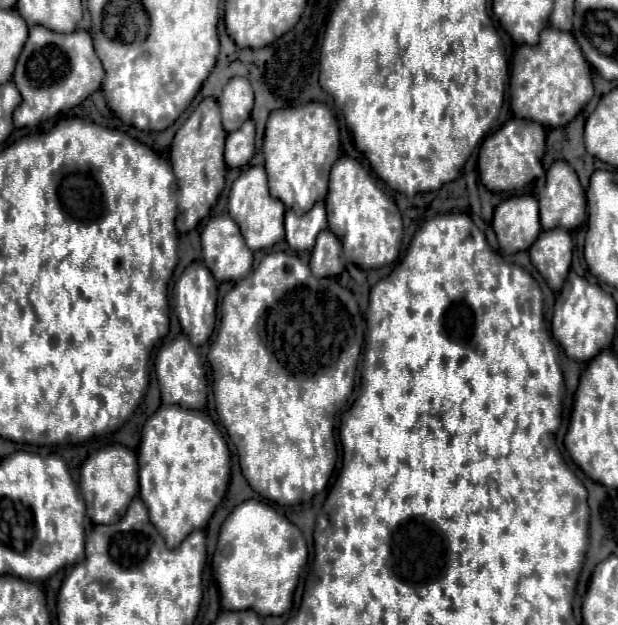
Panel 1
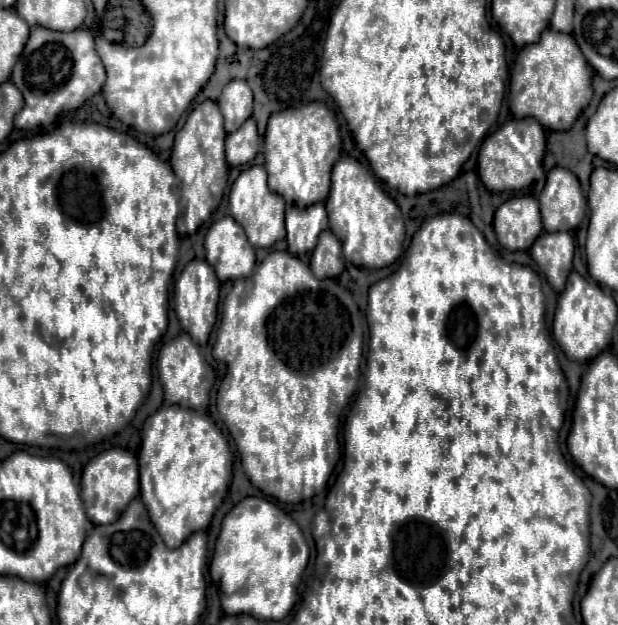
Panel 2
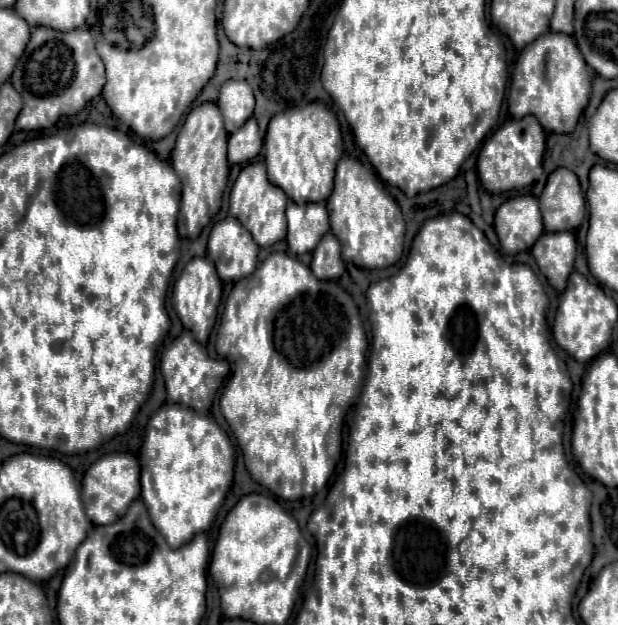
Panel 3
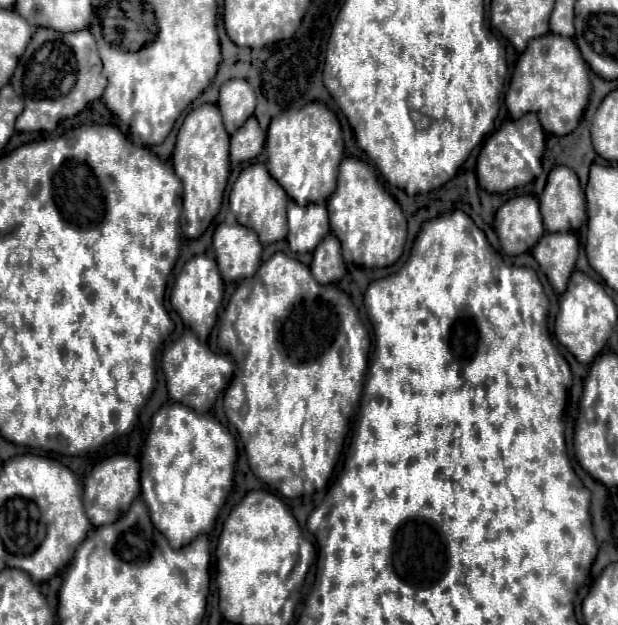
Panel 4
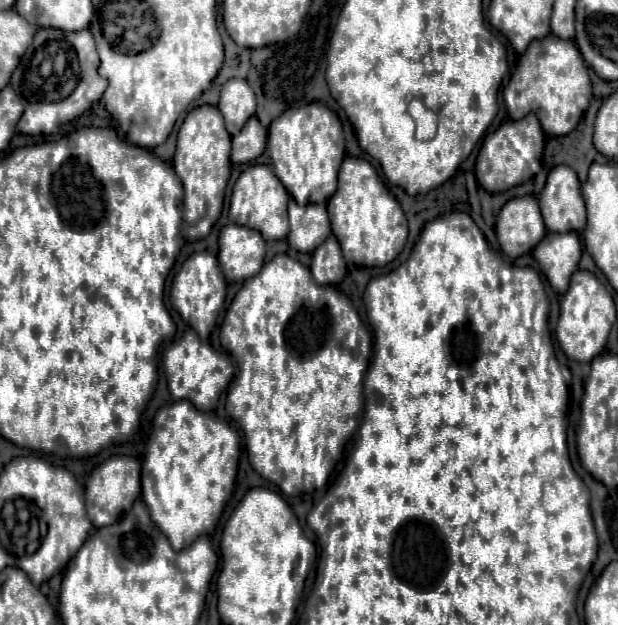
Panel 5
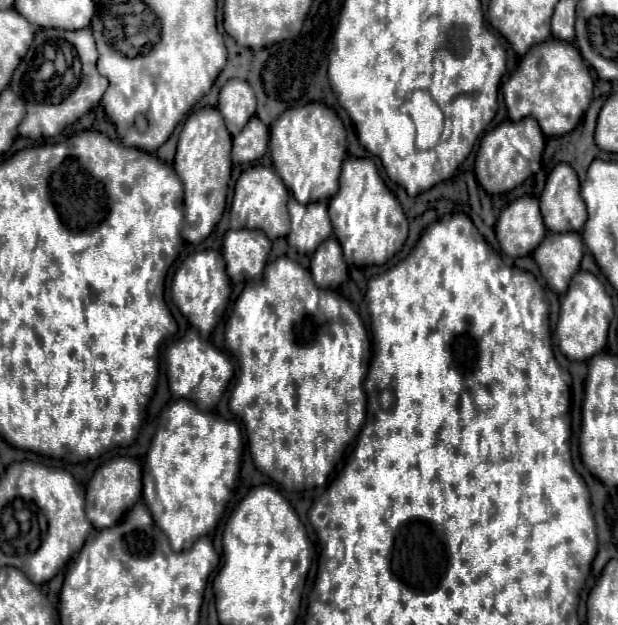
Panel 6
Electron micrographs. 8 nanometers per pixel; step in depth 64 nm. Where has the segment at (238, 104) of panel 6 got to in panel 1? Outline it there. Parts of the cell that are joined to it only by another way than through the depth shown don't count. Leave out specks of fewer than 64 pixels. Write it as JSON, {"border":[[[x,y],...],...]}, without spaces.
{"border":[[[230,78],[222,96],[218,98],[218,104],[222,110],[224,130],[232,132],[240,128],[240,124],[250,118],[254,104],[254,92],[248,78]]]}

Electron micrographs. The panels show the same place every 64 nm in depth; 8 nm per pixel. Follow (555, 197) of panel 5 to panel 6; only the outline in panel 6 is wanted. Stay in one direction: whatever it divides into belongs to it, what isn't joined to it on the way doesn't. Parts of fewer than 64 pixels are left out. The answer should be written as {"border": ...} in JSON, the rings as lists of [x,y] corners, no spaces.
{"border":[[[558,164],[548,174],[539,203],[550,232],[582,232],[586,204],[580,196],[578,176],[568,164]]]}

